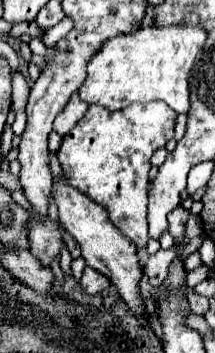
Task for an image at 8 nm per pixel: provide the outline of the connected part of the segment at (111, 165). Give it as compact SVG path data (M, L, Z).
M164 102L132 104L124 110L108 110L104 106L88 106L88 112L64 136L58 160L64 178L96 204L104 206L112 224L120 228L138 248L148 242L148 172L152 154L174 138L176 112Z

